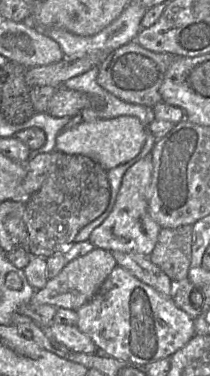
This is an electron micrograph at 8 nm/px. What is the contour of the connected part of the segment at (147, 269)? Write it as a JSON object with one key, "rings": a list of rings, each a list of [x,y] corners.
{"rings":[[[120,251],[111,252],[117,265],[164,296],[172,297],[173,281],[148,256]]]}

